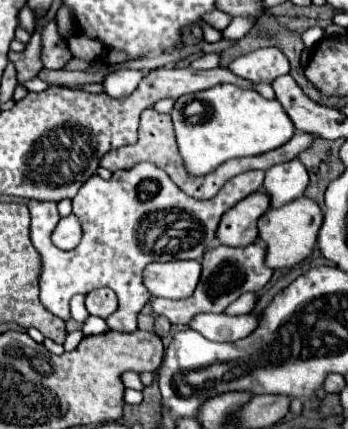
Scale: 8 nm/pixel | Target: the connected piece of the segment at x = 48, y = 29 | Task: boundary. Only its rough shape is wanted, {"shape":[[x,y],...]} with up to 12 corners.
{"shape":[[54,18],[42,26],[40,60],[62,70],[72,52]]}

